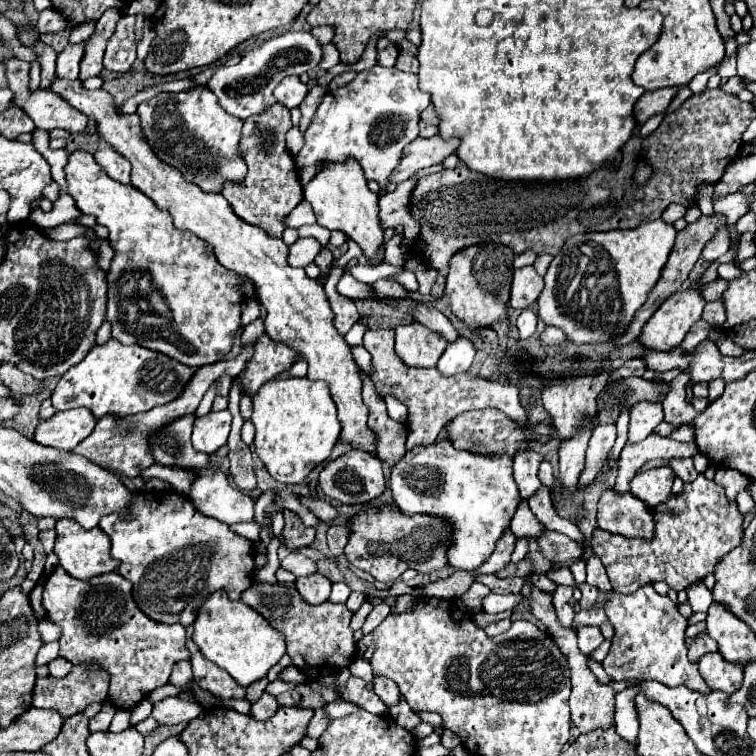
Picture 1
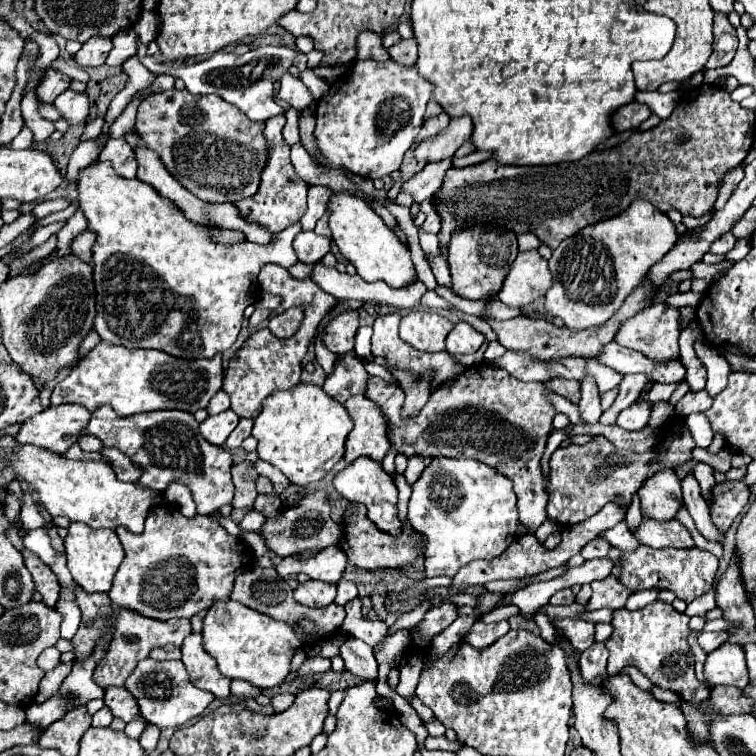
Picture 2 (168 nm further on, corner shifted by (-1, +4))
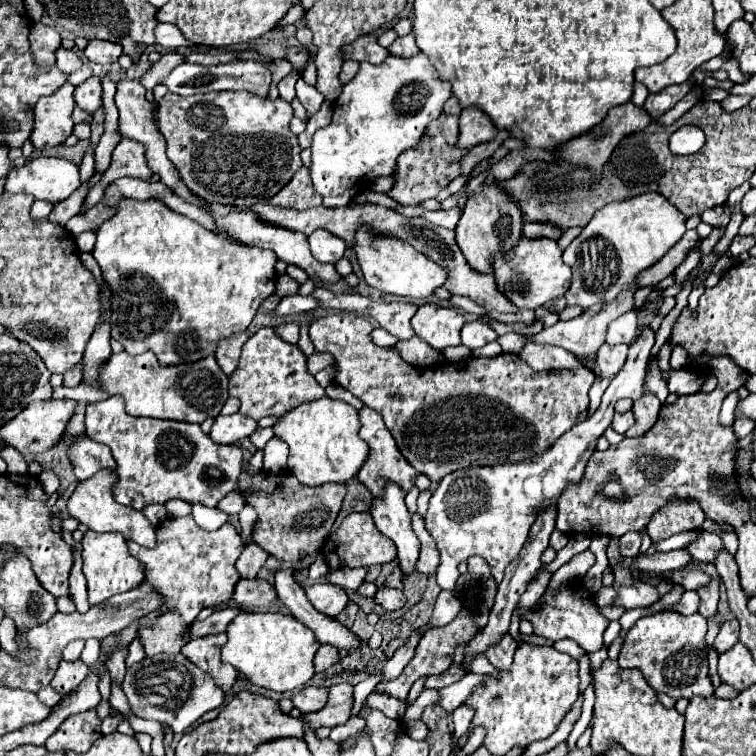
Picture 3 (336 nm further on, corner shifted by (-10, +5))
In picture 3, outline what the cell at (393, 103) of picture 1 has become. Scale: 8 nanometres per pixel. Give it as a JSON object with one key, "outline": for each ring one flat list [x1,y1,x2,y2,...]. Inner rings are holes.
{"outline":[[421,51,411,59,389,55,379,65,361,62,359,73,343,85,343,93,333,103,331,125,313,135,311,181,323,197,323,205,349,205,365,180,391,175,399,153,419,143,427,123,443,113,449,97,451,85,439,79,429,57]]}

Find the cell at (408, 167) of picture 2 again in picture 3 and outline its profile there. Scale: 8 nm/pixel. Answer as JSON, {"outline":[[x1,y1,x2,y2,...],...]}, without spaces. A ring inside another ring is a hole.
{"outline":[[441,113,435,121,427,125,419,145,399,155,399,161,395,165,395,183,387,195,397,203,411,207,417,207,427,199,435,199,441,189,445,189,453,179,461,175,459,161,467,151,455,149,457,139,459,139,459,117]]}

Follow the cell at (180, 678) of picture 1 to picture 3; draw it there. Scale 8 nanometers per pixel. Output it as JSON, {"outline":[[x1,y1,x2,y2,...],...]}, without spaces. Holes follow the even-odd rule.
{"outline":[[167,611,167,613,163,613,163,615,159,615,155,623,151,623,151,625,139,625,137,637,139,637,139,641,141,641,147,657,155,657,157,653,179,653,181,647,189,641,189,639,187,639,189,627,191,627,191,623,183,621,183,619,179,617,179,613]]}

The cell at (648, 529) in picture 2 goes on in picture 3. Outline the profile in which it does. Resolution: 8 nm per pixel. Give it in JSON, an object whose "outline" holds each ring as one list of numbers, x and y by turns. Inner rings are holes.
{"outline":[[699,531,697,541,687,547,687,551,699,563,715,563,715,557,719,555,719,549,723,549,721,537,715,535,715,533,707,533,707,531]]}

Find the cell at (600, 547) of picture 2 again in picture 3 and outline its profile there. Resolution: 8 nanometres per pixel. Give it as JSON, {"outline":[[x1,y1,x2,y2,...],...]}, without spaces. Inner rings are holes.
{"outline":[[625,533,621,537,621,555,623,557,635,557,639,555,639,547,641,547,641,533]]}

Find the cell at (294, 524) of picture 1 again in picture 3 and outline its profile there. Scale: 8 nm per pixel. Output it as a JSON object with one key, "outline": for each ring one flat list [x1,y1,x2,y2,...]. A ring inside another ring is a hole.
{"outline":[[243,465,239,487,235,489,241,491,245,503,251,505,259,515,259,521,253,529,253,541,269,555,293,563,305,555,319,555,319,549,331,533,331,527,347,493,345,485,339,483,307,487,299,483,291,471,249,473,247,465]]}

